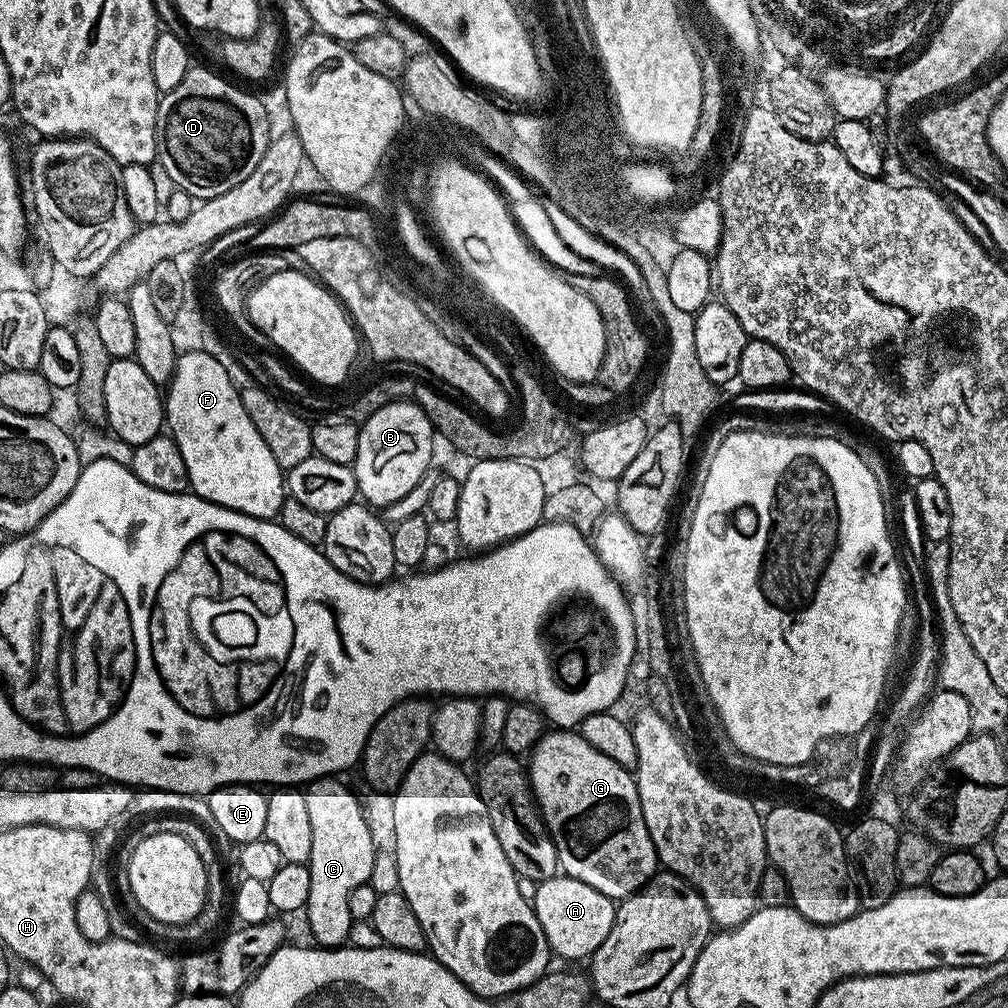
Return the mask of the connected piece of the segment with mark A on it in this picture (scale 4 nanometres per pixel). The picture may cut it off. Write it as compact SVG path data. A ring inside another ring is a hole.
M558 874L549 880L535 885L536 897L531 897L532 909L546 934L546 942L553 953L565 956L568 960L580 960L591 957L593 952L606 942L606 934L616 921L616 904L606 894L586 886L573 876Z

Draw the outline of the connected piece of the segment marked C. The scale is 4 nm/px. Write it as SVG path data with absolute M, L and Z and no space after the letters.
M321 778L315 782L307 785L304 797L306 798L306 806L310 813L310 830L314 837L314 843L310 845L310 858L308 859L307 865L310 870L310 898L308 899L308 907L306 909L306 915L308 915L308 928L312 931L312 936L317 945L321 948L338 948L345 943L344 940L348 936L348 931L352 928L352 891L355 888L360 888L369 883L371 878L371 871L374 870L375 854L377 852L374 844L374 839L371 838L370 826L367 825L366 810L360 805L360 800L347 788L344 784L339 784L339 779L336 778Z

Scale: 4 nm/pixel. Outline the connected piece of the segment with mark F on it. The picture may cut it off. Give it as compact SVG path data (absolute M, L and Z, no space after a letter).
M181 351L166 385L163 402L166 428L182 454L182 462L186 462L191 491L223 508L259 520L276 520L286 499L286 472L274 462L274 454L270 454L270 446L262 442L262 434L254 430L254 422L250 422L250 414L246 414L246 406L240 401L240 390L230 382L225 361L203 351Z

